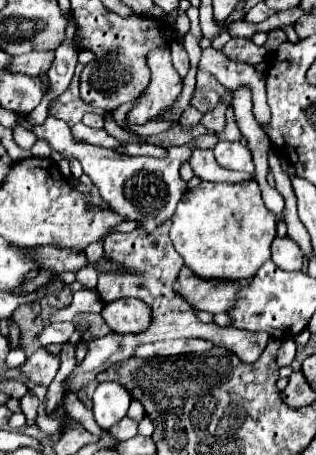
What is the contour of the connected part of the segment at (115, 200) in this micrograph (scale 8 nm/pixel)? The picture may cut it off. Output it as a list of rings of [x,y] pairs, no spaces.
[[[48,116],[42,126],[32,126],[32,132],[38,138],[48,140],[50,148],[62,152],[64,156],[74,156],[82,162],[84,174],[92,180],[92,184],[100,190],[100,196],[106,206],[110,206],[116,214],[120,214],[126,220],[134,220],[138,228],[142,228],[146,234],[156,230],[160,224],[170,220],[174,216],[178,200],[186,192],[186,182],[180,178],[180,166],[190,160],[194,148],[214,148],[218,142],[216,132],[206,132],[196,138],[194,144],[182,144],[182,146],[170,146],[166,148],[168,154],[164,158],[152,158],[152,156],[124,156],[110,148],[90,146],[84,142],[76,142],[70,134],[70,126],[58,118]]]

